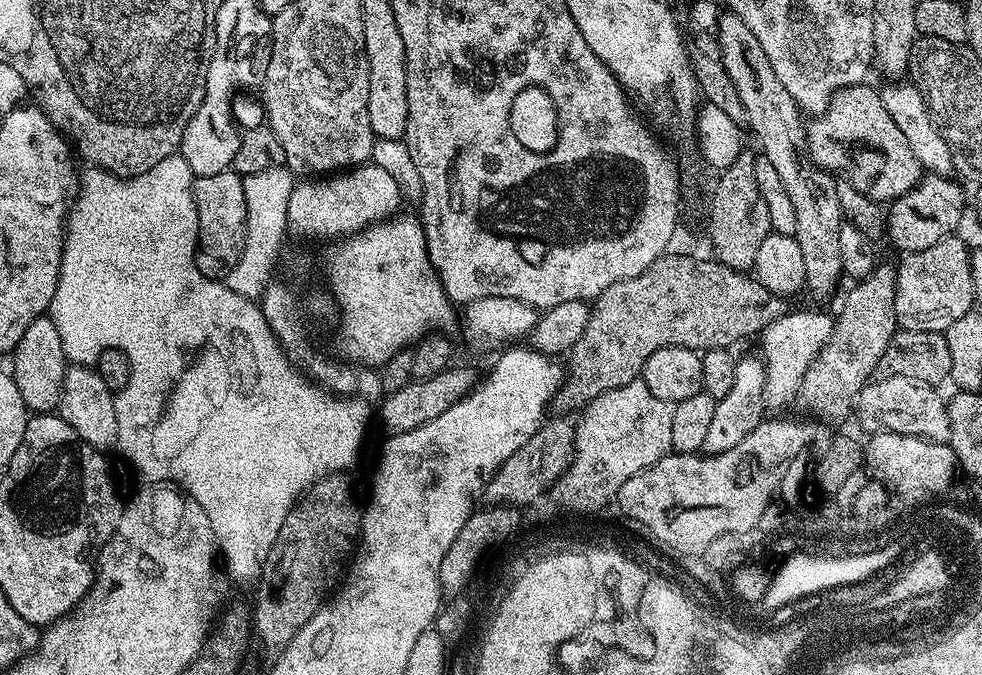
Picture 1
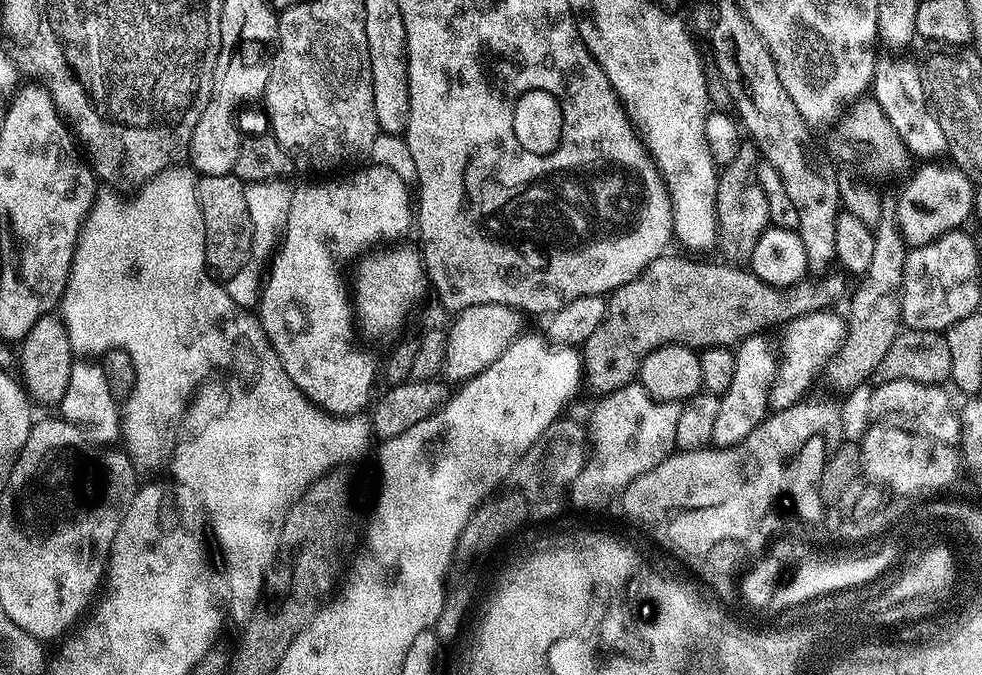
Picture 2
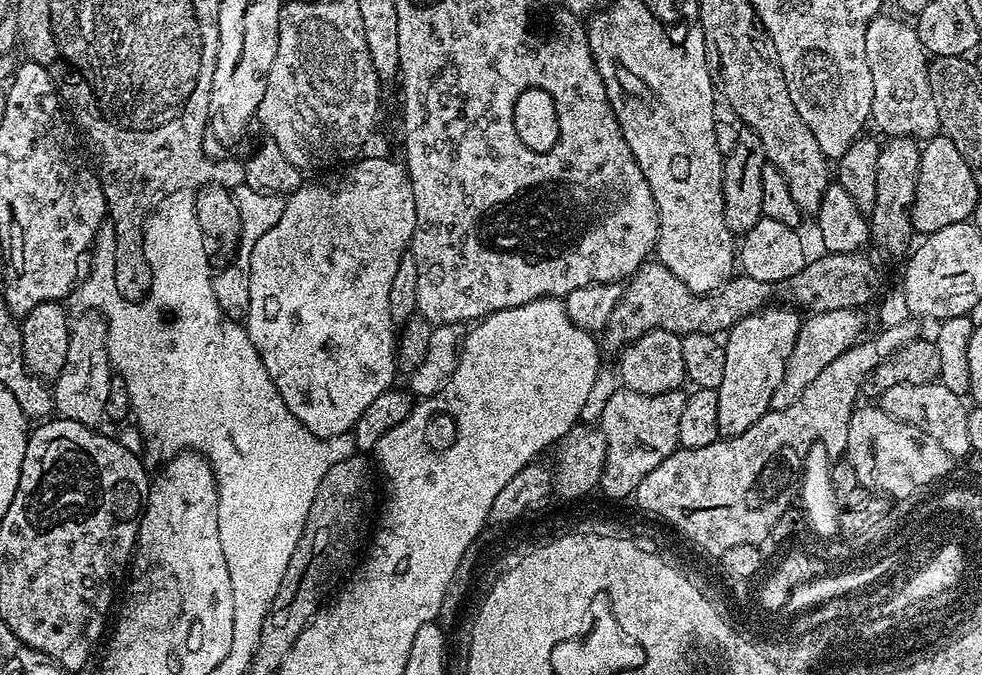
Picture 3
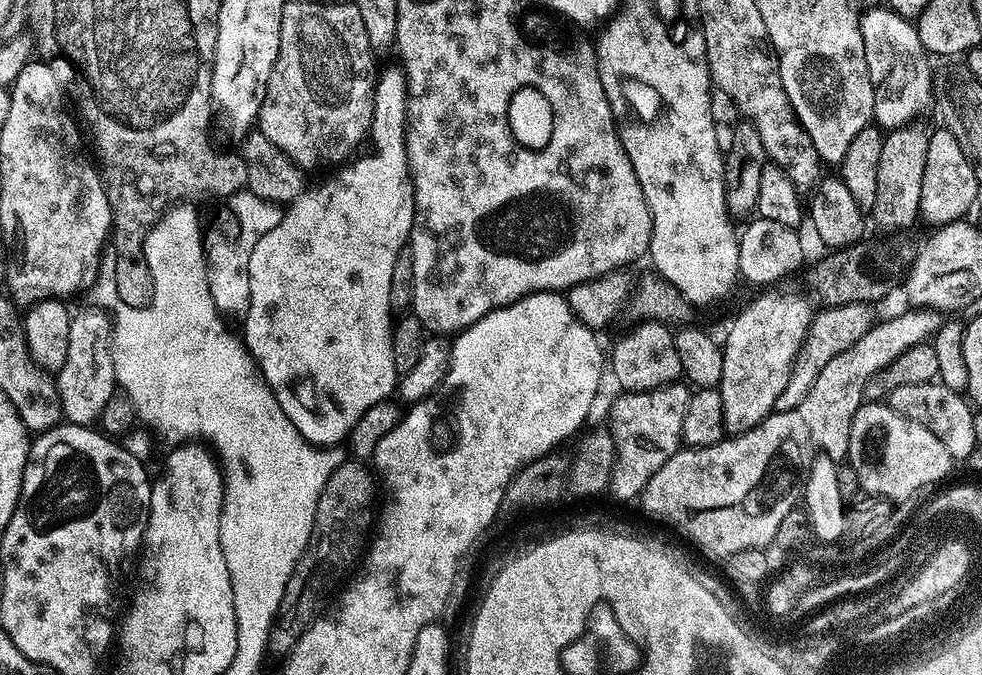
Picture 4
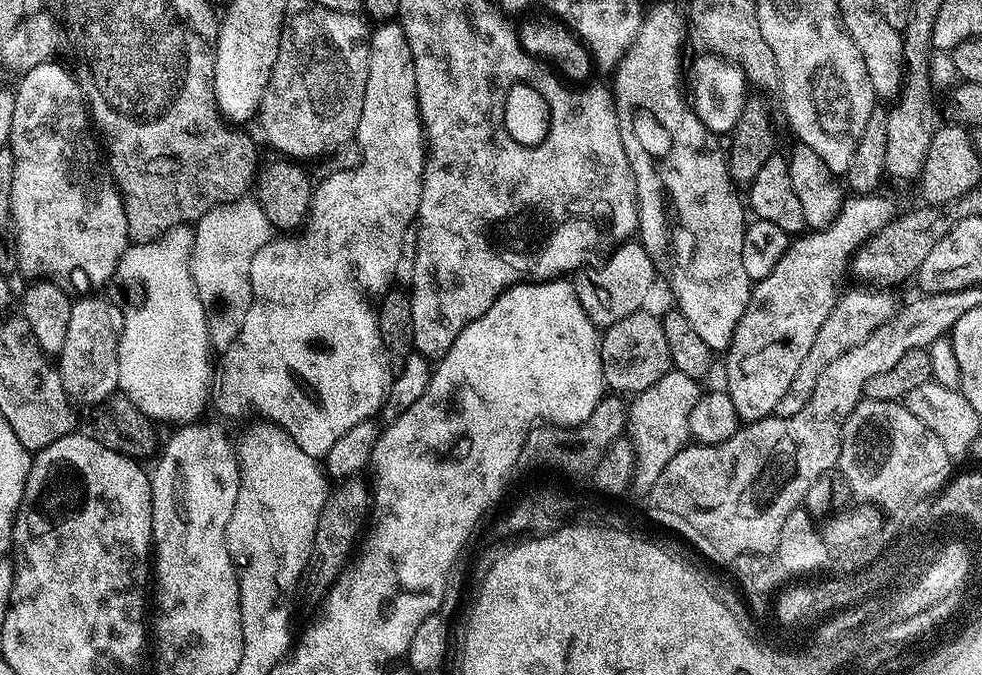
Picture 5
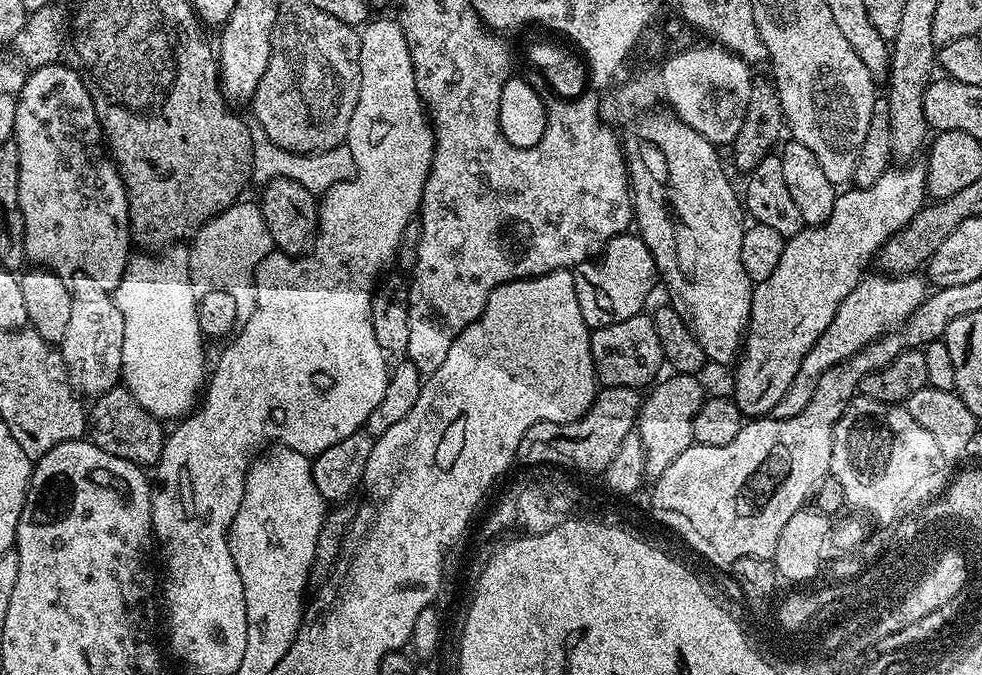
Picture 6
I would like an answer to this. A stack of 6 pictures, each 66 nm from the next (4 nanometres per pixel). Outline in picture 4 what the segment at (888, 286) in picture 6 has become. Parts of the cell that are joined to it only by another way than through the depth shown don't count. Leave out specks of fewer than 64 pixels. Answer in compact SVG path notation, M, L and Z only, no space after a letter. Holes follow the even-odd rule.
M834 304L821 307L821 309L821 312L819 309L813 315L812 324L808 327L808 333L792 367L790 382L786 382L786 390L778 394L775 411L785 412L797 408L802 398L806 398L810 386L814 386L814 378L822 374L826 362L830 362L830 358L838 358L842 350L850 350L850 346L854 346L854 342L858 342L862 334L869 332L874 323L874 317L872 317L874 308L870 304Z

